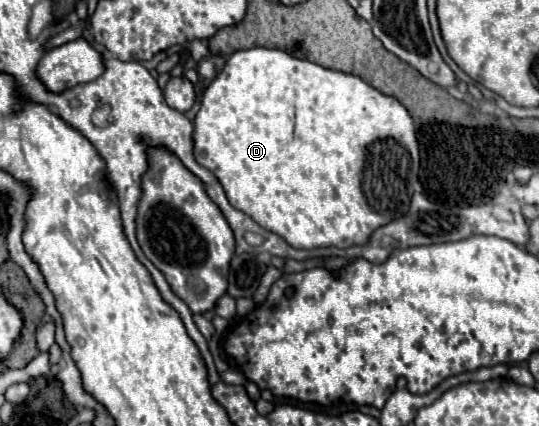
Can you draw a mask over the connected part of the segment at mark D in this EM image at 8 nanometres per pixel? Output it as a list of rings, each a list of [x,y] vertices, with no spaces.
[[[249,48],[249,50],[237,50],[235,54],[231,54],[223,70],[215,76],[215,80],[203,92],[201,108],[195,114],[191,138],[193,138],[195,160],[217,176],[231,206],[249,214],[259,226],[263,226],[269,232],[279,234],[287,244],[295,248],[321,248],[321,246],[349,248],[355,244],[365,244],[373,230],[407,214],[409,200],[413,196],[413,182],[417,180],[417,172],[419,172],[419,142],[415,136],[415,124],[409,112],[399,104],[399,100],[381,94],[377,88],[369,86],[359,76],[329,70],[309,60],[293,58],[283,50]]]

